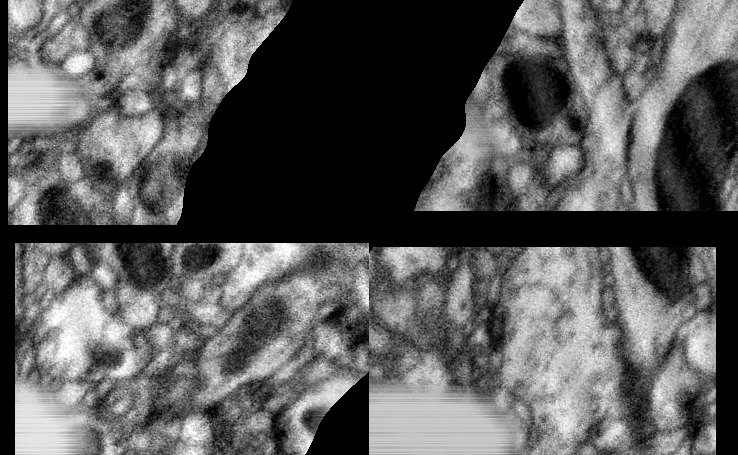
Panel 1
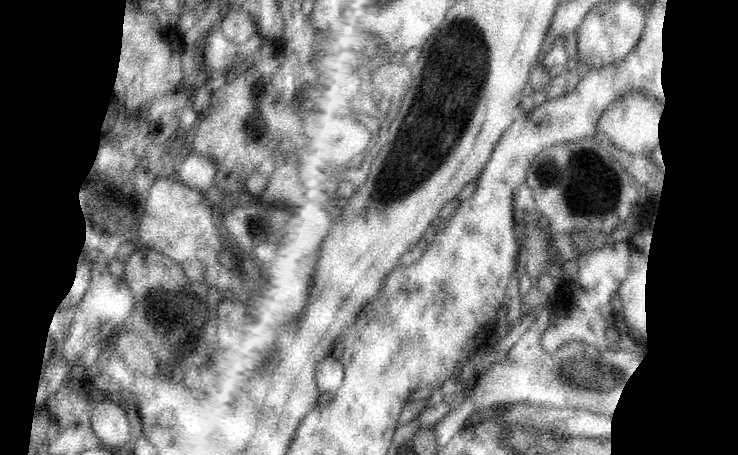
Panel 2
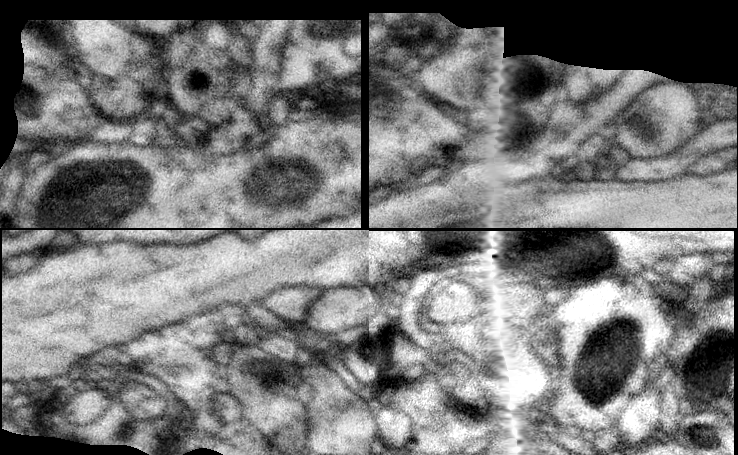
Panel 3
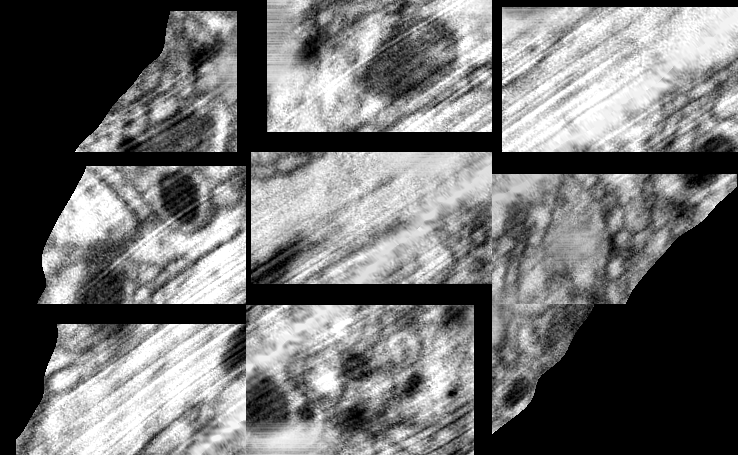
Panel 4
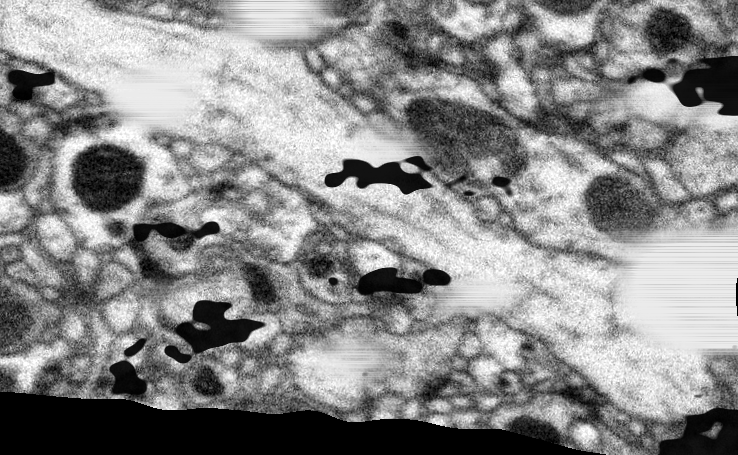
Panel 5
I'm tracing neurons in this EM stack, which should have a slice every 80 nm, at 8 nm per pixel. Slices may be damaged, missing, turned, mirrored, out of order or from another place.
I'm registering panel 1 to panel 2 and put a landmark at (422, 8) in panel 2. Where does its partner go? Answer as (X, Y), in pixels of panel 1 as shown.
(51, 332)

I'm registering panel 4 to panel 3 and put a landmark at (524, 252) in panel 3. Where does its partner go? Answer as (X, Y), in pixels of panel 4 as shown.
(270, 276)

